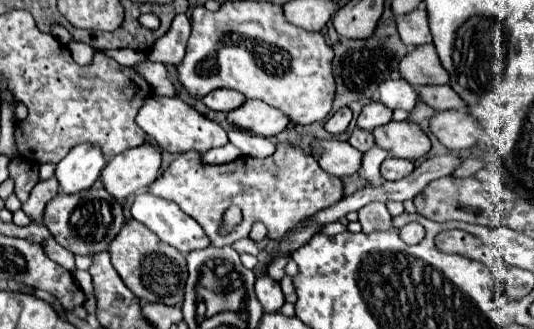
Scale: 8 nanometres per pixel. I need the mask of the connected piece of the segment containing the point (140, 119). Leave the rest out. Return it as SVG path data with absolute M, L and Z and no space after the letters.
M149 95L145 99L145 103L141 105L139 113L137 113L137 125L165 151L169 153L185 153L189 149L197 149L201 153L215 149L215 147L223 147L229 143L227 131L203 117L199 111L195 111L193 107L189 107L187 103L183 103L179 97L159 97L159 95Z

